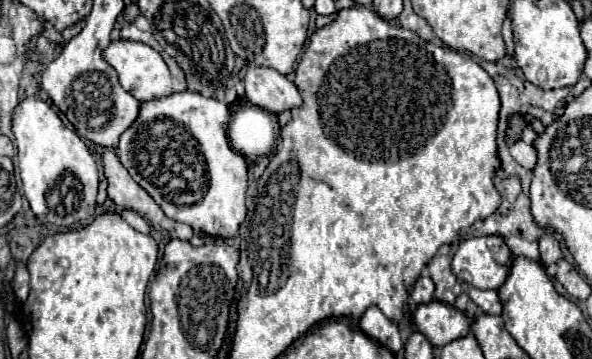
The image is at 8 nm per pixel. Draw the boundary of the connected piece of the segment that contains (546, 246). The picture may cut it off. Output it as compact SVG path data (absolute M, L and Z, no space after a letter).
M544 235L540 239L540 259L544 265L552 265L556 263L558 259L562 257L562 251L560 251L560 245L558 241L552 237L552 235Z

